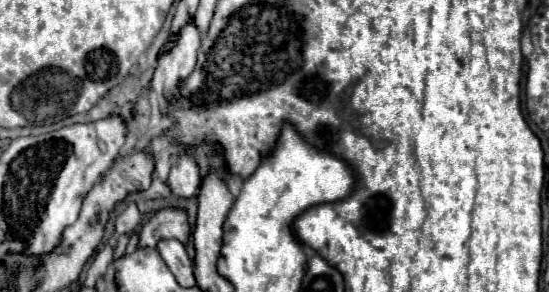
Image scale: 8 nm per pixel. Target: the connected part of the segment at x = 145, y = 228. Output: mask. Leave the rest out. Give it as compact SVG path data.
M162 209L142 225L138 247L154 249L162 239L178 239L180 243L186 243L188 235L190 225L186 221L186 213L180 209Z

